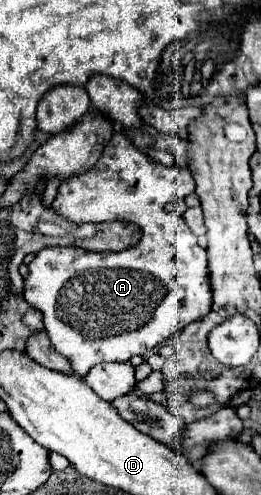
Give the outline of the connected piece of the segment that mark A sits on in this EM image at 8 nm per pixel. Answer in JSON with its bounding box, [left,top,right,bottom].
[25,132,211,376]

